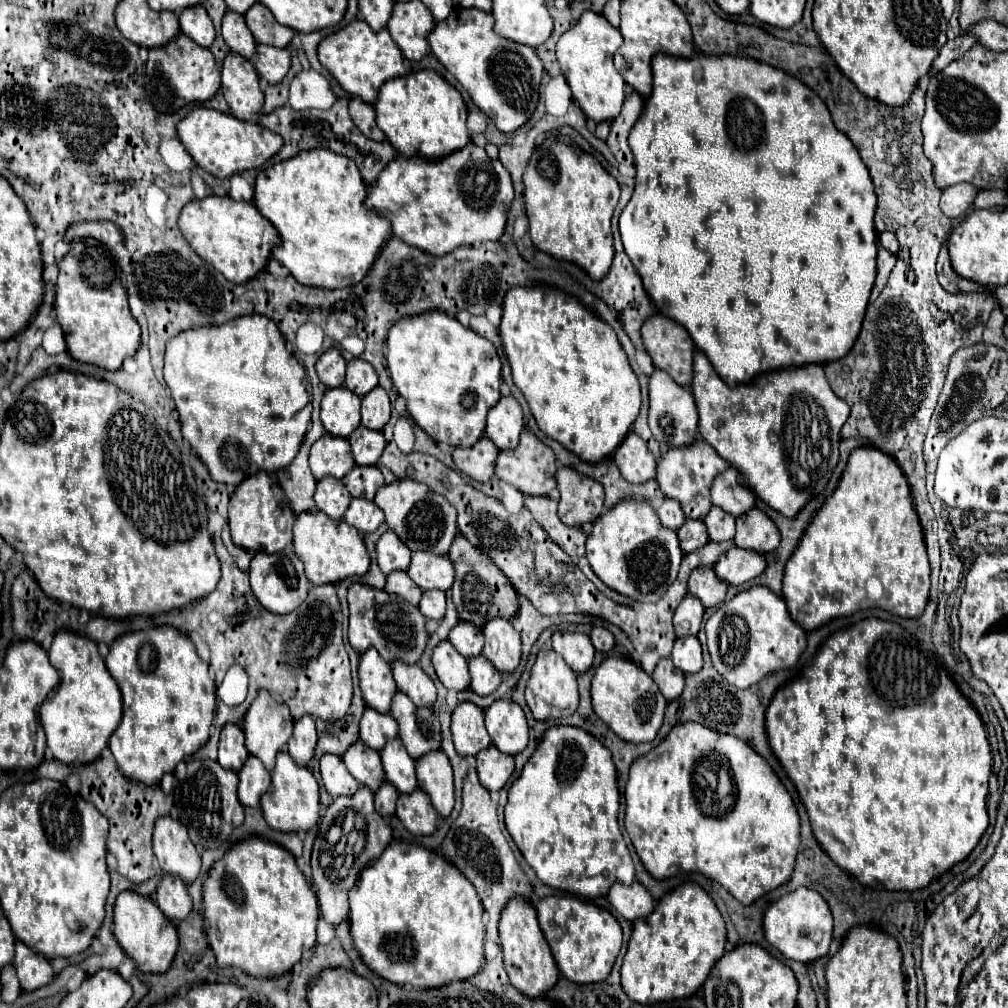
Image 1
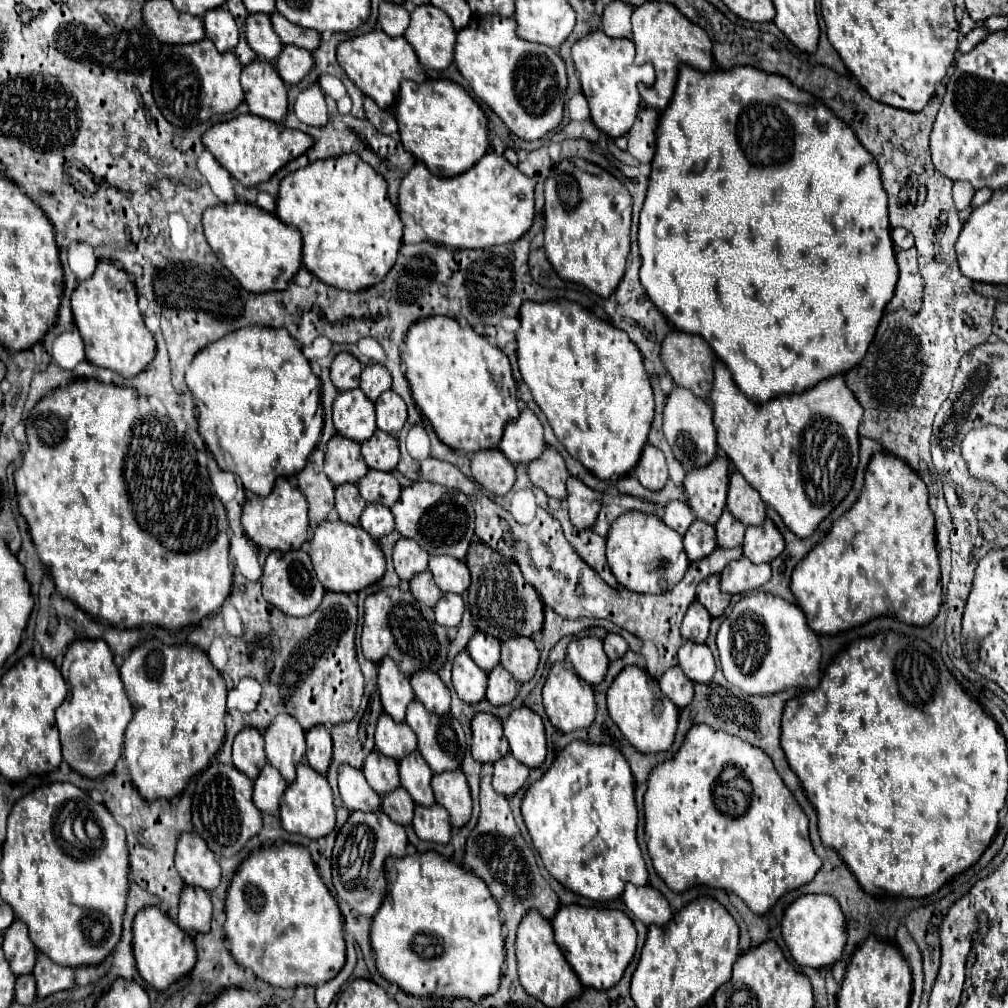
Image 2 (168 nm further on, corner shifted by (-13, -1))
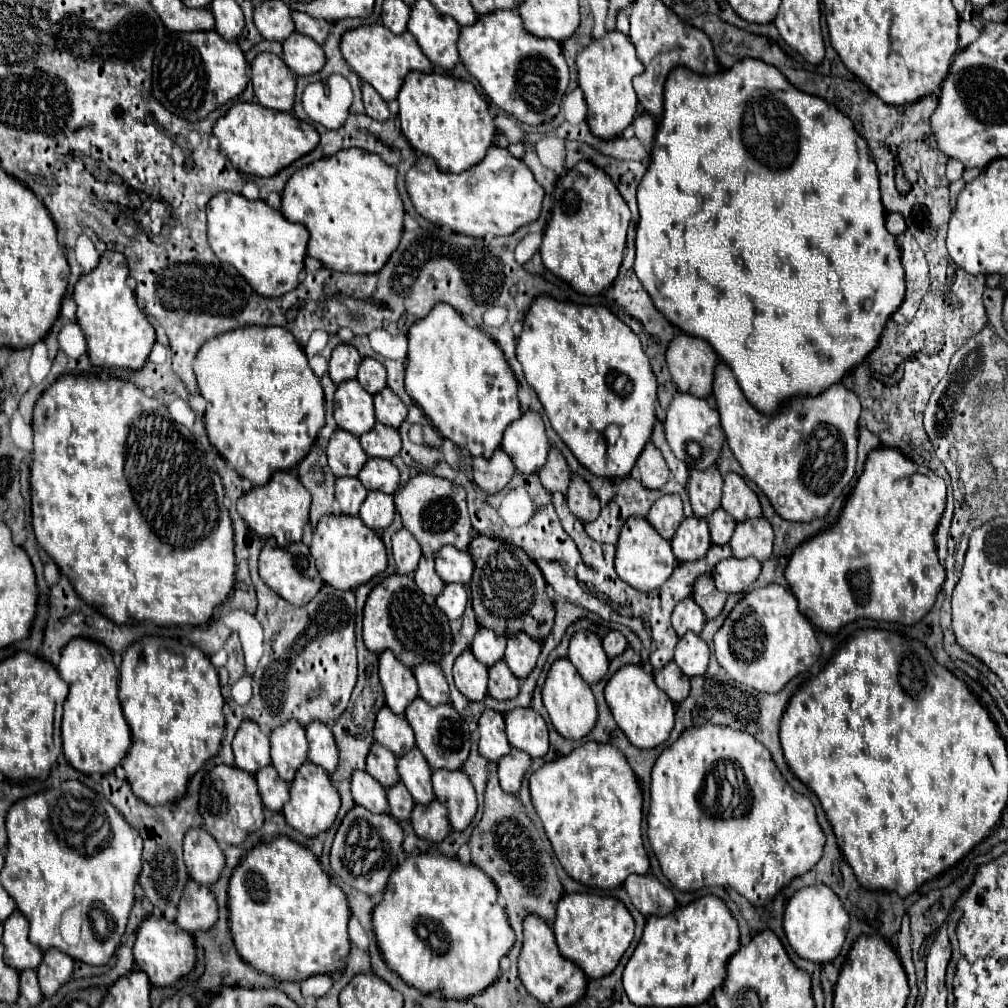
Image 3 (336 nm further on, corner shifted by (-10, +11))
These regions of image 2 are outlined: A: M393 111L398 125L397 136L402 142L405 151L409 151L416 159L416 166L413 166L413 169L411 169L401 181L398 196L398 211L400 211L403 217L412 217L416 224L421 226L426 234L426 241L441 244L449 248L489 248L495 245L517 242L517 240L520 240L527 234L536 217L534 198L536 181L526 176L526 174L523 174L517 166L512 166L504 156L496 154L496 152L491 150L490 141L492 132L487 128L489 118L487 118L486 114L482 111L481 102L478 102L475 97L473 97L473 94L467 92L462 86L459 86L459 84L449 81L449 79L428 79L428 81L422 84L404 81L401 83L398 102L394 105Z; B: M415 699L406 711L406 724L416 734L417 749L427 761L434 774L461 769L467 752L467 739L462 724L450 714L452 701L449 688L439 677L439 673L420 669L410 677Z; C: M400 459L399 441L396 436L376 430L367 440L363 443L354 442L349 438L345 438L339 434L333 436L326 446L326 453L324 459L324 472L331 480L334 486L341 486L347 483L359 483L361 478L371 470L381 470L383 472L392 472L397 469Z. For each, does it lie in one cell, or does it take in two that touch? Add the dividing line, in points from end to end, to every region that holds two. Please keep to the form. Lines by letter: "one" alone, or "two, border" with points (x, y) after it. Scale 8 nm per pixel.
A: two, border (490, 150), (471, 167), (451, 177), (435, 175), (420, 160), (416, 161)
B: two, border (415, 699), (429, 711), (438, 714), (449, 713)
C: two, border (360, 443), (361, 457), (370, 468)

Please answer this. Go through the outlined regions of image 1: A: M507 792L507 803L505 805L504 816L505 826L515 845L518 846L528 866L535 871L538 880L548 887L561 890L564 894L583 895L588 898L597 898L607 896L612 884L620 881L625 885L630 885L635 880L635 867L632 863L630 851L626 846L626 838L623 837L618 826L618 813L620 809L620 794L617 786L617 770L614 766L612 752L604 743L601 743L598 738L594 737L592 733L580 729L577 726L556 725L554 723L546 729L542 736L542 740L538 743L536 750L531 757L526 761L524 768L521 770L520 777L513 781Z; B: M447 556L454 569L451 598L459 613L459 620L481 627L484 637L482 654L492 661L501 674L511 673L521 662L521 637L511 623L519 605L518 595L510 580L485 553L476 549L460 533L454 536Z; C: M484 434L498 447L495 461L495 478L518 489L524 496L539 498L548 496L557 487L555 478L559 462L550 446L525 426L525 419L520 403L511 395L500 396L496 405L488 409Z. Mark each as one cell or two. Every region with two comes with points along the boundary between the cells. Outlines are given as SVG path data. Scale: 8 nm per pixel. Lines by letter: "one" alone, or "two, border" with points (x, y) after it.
A: one
B: two, border (510, 620), (494, 616), (481, 628)
C: two, border (525, 426), (520, 432), (517, 444), (513, 448), (501, 448), (499, 450)

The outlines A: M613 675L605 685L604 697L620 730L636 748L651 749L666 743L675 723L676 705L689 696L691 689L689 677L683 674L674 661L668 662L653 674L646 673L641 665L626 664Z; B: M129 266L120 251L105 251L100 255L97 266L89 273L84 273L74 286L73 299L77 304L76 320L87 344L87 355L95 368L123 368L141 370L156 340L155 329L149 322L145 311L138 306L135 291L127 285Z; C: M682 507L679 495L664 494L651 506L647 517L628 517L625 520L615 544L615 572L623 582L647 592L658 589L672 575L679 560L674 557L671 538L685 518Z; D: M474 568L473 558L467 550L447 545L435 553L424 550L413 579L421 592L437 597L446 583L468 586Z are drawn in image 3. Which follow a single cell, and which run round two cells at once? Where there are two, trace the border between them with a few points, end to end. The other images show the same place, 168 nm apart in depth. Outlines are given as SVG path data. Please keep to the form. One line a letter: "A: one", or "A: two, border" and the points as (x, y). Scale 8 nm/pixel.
A: two, border (653, 674), (652, 677), (657, 687), (675, 705)
B: one
C: two, border (647, 517), (649, 523), (663, 537), (670, 540)
D: two, border (435, 553), (434, 569), (445, 583)

